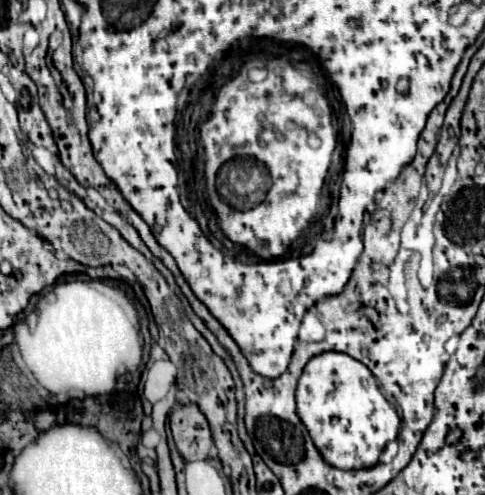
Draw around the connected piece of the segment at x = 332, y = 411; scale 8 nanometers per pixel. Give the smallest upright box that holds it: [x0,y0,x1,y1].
[296,353,402,469]

